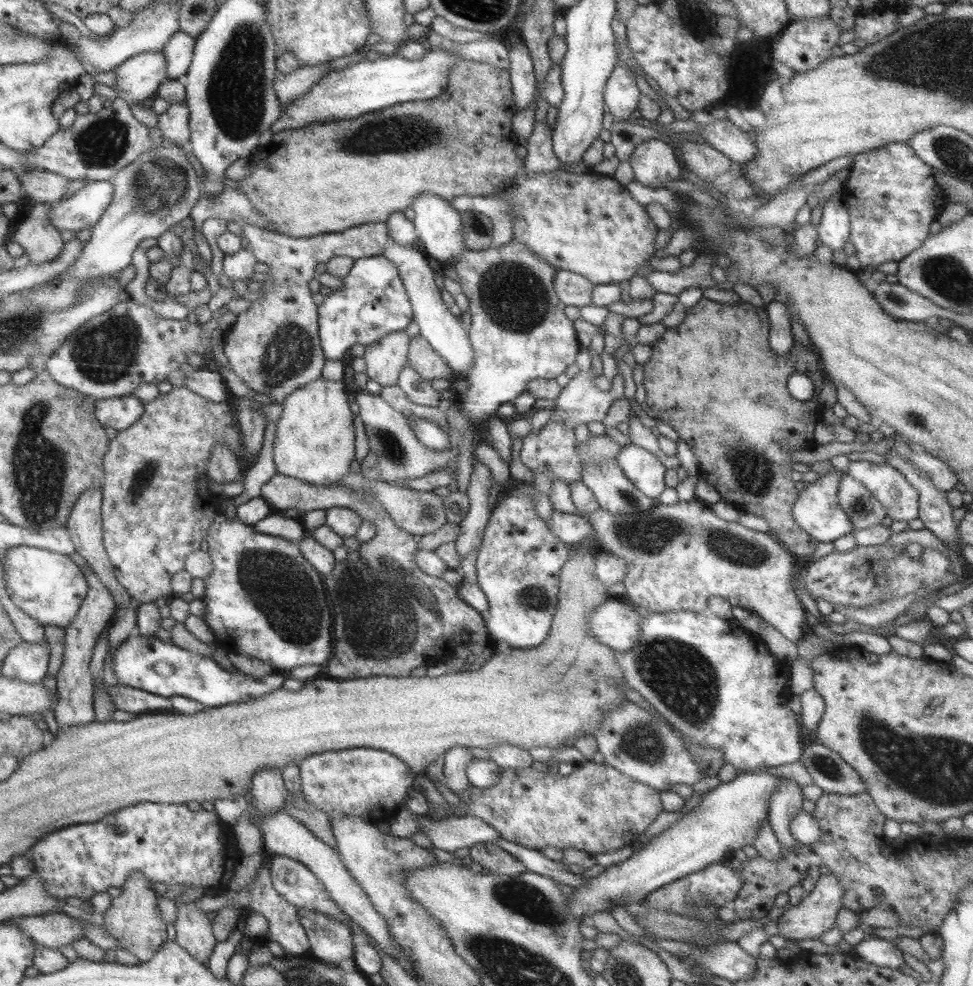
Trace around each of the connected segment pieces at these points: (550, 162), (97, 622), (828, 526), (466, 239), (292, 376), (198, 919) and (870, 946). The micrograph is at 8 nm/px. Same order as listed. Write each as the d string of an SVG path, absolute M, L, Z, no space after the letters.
M537 96L534 128L526 138L526 156L520 167L525 173L543 173L561 168L559 159L552 151L552 130L546 124L547 107L547 102L541 96Z
M87 563L80 568L81 574L87 582L85 599L81 602L77 614L64 628L64 643L62 650L61 665L56 673L56 692L59 699L53 706L55 723L58 729L63 727L89 724L95 718L93 712L94 679L89 674L88 666L93 646L102 632L114 617L116 603L107 587L97 579L91 567Z
M835 469L829 474L820 476L818 480L809 483L806 488L798 492L793 504L791 511L793 521L801 531L804 531L817 543L833 543L833 540L854 531L849 518L847 518L837 501L837 488L841 478L842 474Z
M473 210L459 211L463 246L469 250L481 251L491 243L491 219L483 213Z
M233 217L241 228L255 261L269 267L267 281L256 289L256 297L249 307L236 314L235 323L224 332L223 352L229 368L243 384L269 398L269 404L280 404L301 385L315 381L321 374L325 355L318 337L317 305L311 301L307 287L317 263L326 264L333 256L368 258L379 256L388 242L386 221L366 222L341 232L316 234L307 238L293 238L284 234L259 229Z
M195 902L179 903L174 922L176 944L197 962L206 964L217 940L211 932L207 912L199 910Z
M865 937L851 950L860 960L874 966L897 970L905 964L902 953L883 938Z

